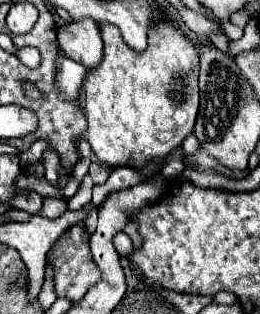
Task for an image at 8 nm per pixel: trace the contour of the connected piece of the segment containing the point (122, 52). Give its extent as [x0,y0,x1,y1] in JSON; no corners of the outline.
[83,19,199,167]

